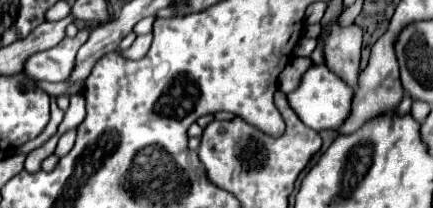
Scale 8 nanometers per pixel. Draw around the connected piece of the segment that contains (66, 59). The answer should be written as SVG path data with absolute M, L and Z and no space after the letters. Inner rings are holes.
M85 27L75 37L65 37L59 45L31 55L27 59L23 71L35 81L67 81L75 67L75 55L77 55L79 47L87 41L89 33L91 33L91 27ZM37 71L39 71L39 77L37 77ZM41 71L43 71L43 75L41 75Z

